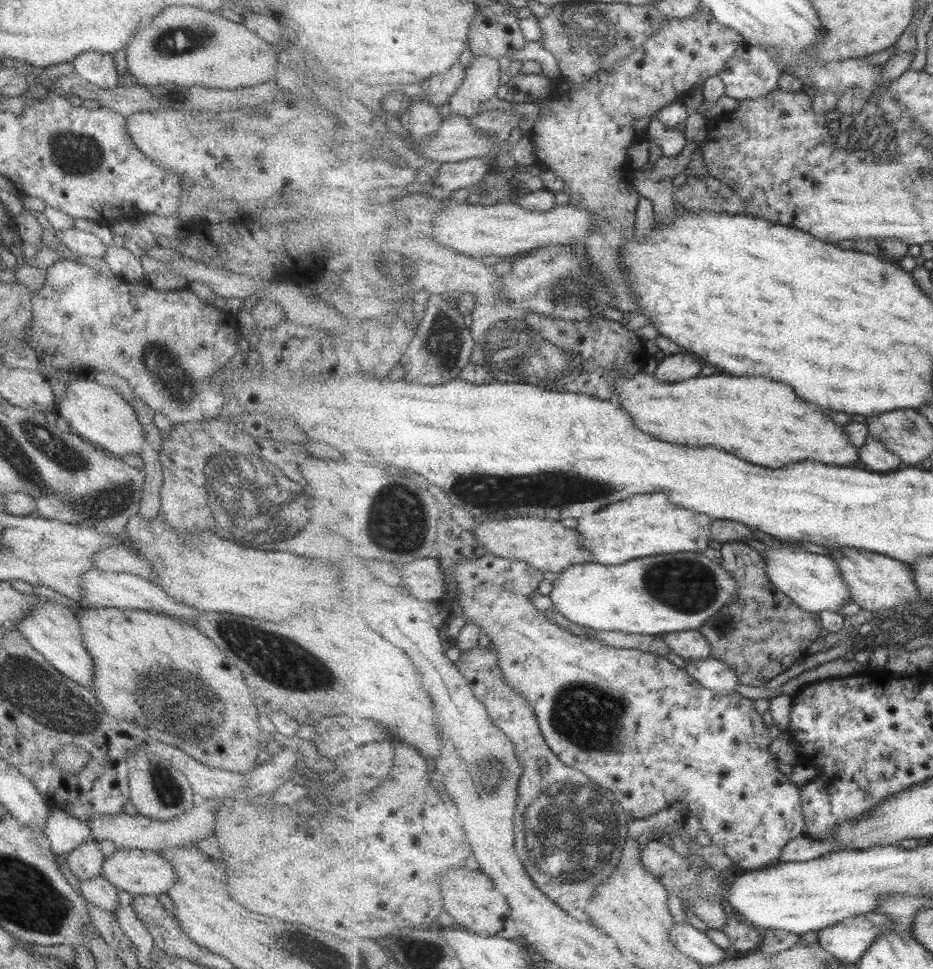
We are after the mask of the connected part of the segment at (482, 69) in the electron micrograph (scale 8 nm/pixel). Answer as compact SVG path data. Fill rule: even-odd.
M472 57L466 77L459 90L450 98L451 111L468 118L475 115L483 102L495 96L501 84L499 62L490 57Z

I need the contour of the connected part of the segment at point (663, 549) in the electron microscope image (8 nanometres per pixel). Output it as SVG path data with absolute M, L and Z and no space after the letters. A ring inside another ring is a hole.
M637 494L606 508L595 514L584 515L577 526L583 546L593 553L595 562L599 564L619 566L633 559L657 554L701 553L714 545L710 530L714 519L672 504L669 494Z

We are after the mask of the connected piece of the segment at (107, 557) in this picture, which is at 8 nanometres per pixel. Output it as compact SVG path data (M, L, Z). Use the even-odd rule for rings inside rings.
M113 545L109 548L95 550L95 554L91 556L91 561L93 561L93 566L99 570L117 573L127 572L148 581L155 580L155 573L149 565L149 561L133 550L129 550L128 546Z

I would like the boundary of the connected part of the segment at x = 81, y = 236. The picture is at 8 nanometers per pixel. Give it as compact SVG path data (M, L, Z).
M73 227L55 231L57 237L61 239L63 246L66 246L71 253L86 256L89 262L102 260L105 256L107 246L101 243L97 236Z

